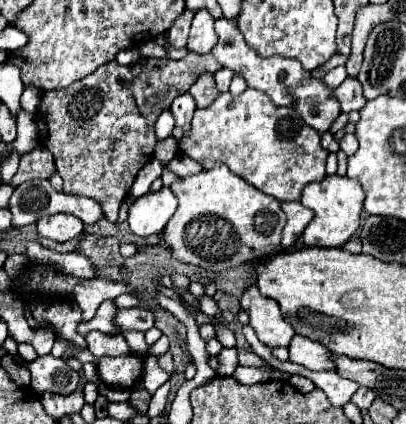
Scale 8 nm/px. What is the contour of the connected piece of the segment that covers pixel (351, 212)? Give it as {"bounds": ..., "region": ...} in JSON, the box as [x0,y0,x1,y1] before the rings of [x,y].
{"bounds":[302,176,364,246],"region":[[[326,176],[322,182],[308,184],[302,192],[302,204],[312,208],[316,214],[306,226],[302,240],[306,246],[342,246],[350,240],[350,236],[360,226],[360,212],[362,212],[364,192],[358,180],[350,180],[346,176]]]}

